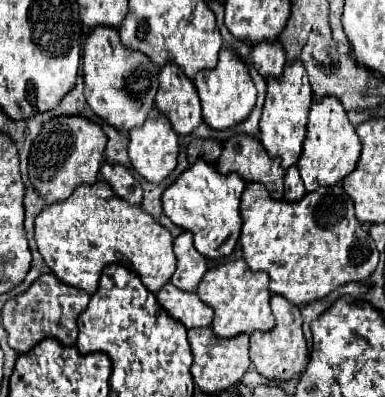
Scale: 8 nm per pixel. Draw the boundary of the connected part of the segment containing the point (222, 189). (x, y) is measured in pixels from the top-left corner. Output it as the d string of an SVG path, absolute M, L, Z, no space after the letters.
M196 161L164 191L162 207L170 221L194 235L196 249L210 259L226 257L232 253L240 237L240 195L246 183L236 173L222 175L206 161Z

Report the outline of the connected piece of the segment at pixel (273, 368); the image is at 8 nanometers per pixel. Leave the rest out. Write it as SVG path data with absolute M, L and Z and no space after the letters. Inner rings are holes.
M272 295L270 307L272 307L272 315L276 317L276 325L272 331L266 331L266 333L254 331L250 335L250 359L256 365L260 375L268 379L274 379L274 377L290 379L302 373L308 363L308 347L306 347L306 339L302 333L300 309L292 305L290 301L286 301L282 295Z

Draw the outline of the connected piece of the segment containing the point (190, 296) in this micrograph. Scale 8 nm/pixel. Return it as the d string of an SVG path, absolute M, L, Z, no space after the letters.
M166 283L156 293L156 299L174 319L182 321L182 325L186 329L210 327L212 325L214 311L212 311L212 307L206 307L206 303L202 303L196 293L180 291L172 283Z

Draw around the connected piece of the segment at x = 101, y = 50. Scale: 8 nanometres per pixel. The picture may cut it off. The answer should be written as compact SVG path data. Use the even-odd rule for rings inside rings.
M98 25L90 31L84 51L82 51L82 71L84 71L84 95L92 111L114 125L118 131L130 131L146 119L154 107L154 97L158 89L156 65L148 55L130 51L122 45L118 29Z

